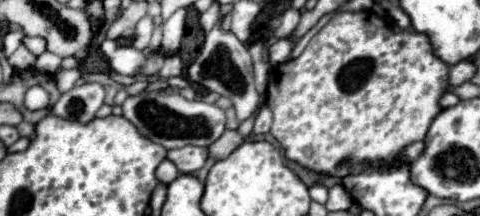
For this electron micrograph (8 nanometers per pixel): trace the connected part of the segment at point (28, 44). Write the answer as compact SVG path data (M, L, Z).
M25 36L25 38L23 38L23 46L25 46L31 54L35 54L35 56L39 56L41 52L45 52L45 40L43 40L43 38Z

